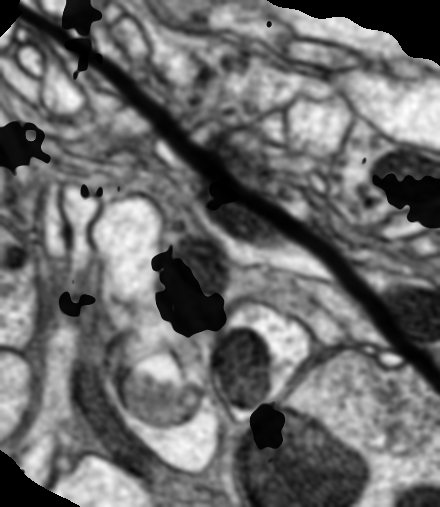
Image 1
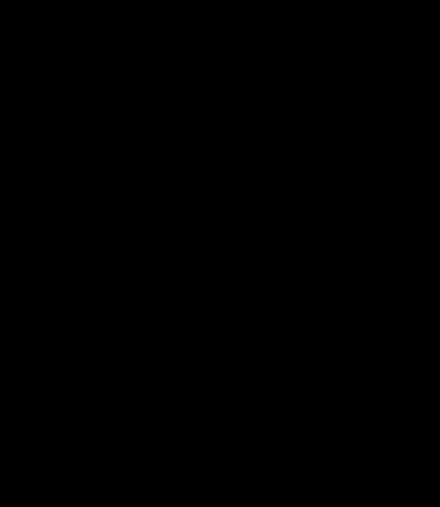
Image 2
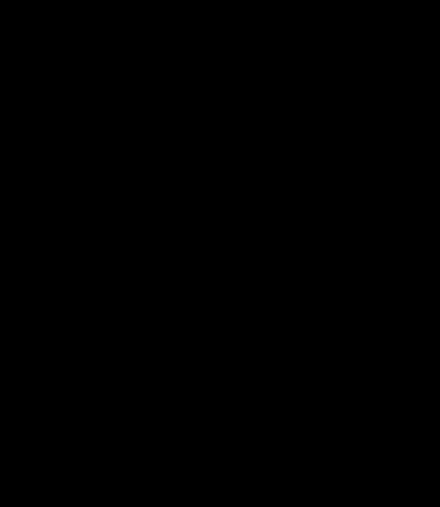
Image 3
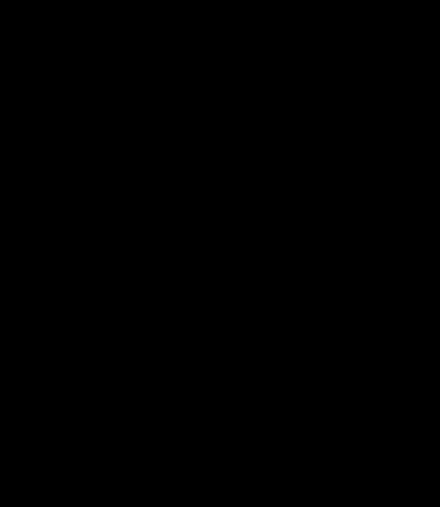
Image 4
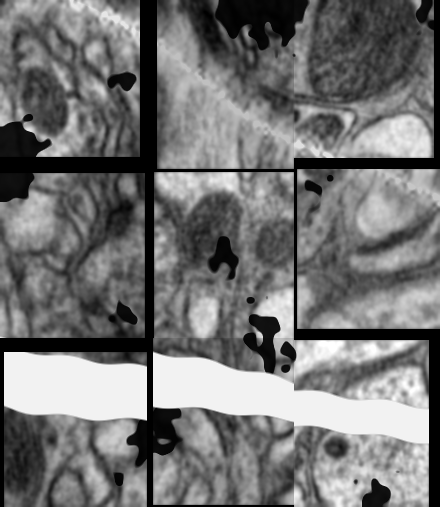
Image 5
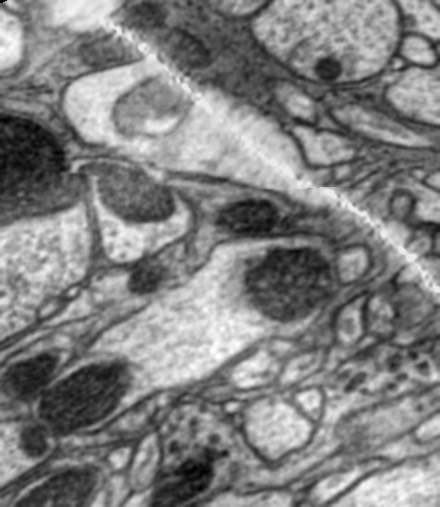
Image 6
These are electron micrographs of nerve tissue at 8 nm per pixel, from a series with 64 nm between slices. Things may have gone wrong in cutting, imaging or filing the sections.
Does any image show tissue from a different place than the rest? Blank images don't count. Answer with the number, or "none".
none

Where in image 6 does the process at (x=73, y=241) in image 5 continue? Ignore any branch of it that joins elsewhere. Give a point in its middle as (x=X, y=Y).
(x=310, y=400)

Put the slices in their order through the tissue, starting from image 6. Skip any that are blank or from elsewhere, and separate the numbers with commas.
6, 1, 5

